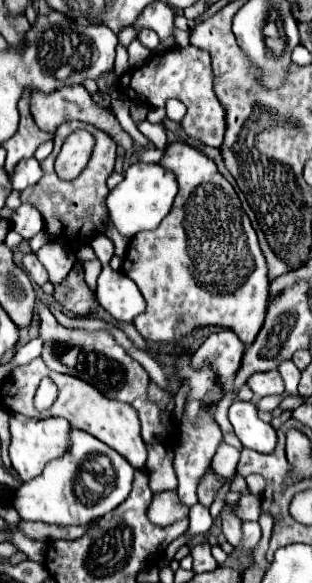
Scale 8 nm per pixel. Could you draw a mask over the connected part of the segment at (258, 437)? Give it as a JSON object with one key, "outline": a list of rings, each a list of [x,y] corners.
{"outline":[[[235,401],[229,409],[229,421],[243,447],[249,447],[259,453],[271,453],[275,449],[275,429],[259,419],[255,403]]]}

